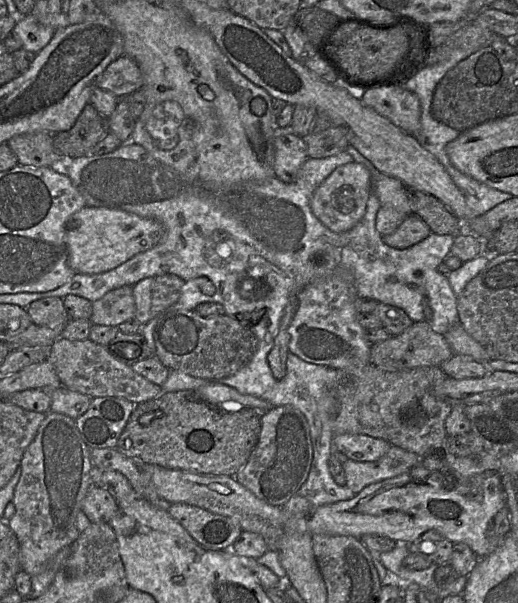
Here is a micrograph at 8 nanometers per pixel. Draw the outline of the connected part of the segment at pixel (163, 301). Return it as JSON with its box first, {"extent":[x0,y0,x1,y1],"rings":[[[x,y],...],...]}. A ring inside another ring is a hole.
{"extent":[133,274,184,324],"rings":[[[174,274],[146,278],[133,286],[135,318],[146,324],[173,307],[180,298],[184,281]]]}

